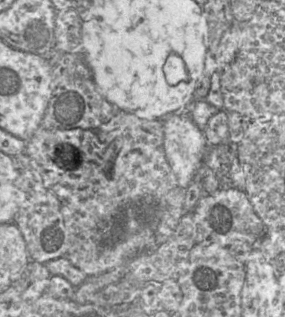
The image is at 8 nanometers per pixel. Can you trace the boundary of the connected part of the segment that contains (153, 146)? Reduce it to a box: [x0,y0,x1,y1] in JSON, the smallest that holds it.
[24,52,186,276]

